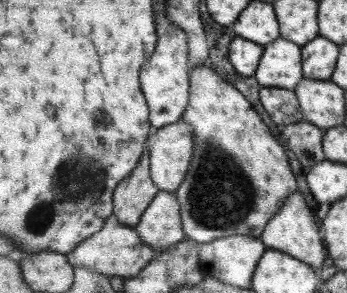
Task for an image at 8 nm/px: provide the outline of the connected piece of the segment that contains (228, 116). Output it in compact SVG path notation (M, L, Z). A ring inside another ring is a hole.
M210 65L195 66L191 72L191 98L183 119L194 128L195 152L188 177L175 192L183 213L187 239L205 244L234 235L260 239L268 222L281 210L287 198L297 190L295 176L287 156L269 127L253 110L251 103L232 84L223 80Z

